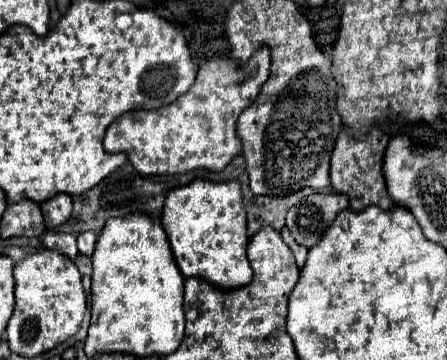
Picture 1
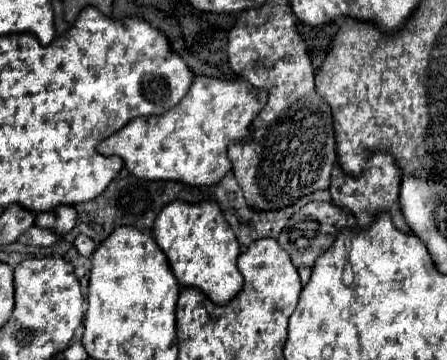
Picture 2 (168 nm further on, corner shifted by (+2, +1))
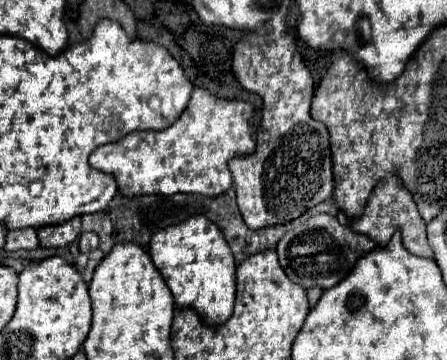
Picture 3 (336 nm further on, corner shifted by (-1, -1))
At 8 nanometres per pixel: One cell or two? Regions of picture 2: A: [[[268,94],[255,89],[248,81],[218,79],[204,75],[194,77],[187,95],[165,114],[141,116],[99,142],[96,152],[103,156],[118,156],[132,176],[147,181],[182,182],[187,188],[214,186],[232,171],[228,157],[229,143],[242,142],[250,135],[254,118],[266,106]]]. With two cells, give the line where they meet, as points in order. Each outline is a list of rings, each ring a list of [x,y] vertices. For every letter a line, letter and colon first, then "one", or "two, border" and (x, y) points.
A: one

